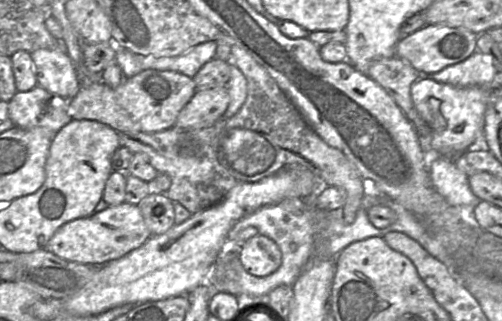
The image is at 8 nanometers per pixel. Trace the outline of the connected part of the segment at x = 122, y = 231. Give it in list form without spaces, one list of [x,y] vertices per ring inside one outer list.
[[[123,202],[59,227],[45,249],[76,263],[104,265],[142,246],[152,236],[137,204]]]

